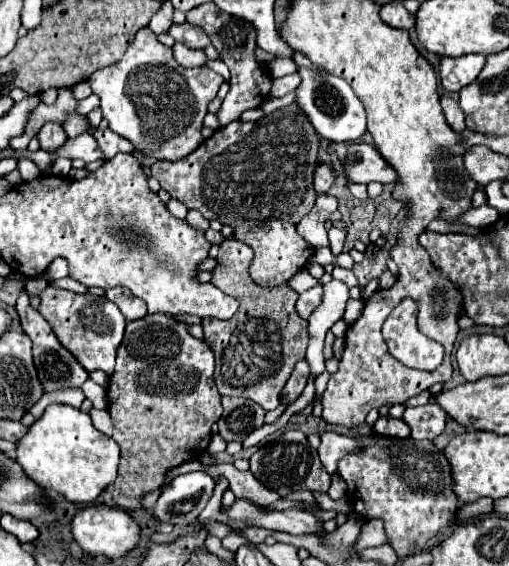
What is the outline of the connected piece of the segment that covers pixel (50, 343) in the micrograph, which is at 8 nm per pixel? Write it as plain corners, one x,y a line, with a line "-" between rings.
28,293
20,295
20,303
18,303
18,315
22,319
22,329
24,333
32,339
32,355
34,355
34,365
38,369
38,377
40,383
44,385
44,393
52,393
56,389
62,387
80,387
86,379
88,379
88,371
74,361
76,357
70,355
68,349
64,349
58,341
58,337
54,335
52,327
48,321
42,321
42,315
28,303

